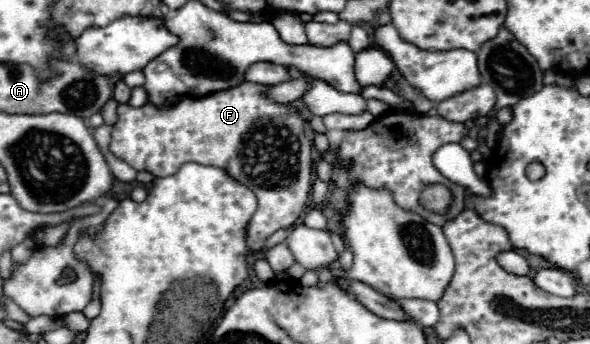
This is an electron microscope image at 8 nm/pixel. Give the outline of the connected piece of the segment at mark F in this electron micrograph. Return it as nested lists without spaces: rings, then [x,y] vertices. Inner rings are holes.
[[[242,82],[236,88],[208,94],[204,98],[184,98],[170,108],[154,108],[152,104],[132,108],[130,104],[118,104],[118,122],[112,126],[110,152],[130,164],[136,172],[150,172],[154,178],[174,174],[186,162],[198,162],[226,170],[228,176],[248,186],[258,198],[258,210],[246,228],[246,244],[250,252],[260,252],[264,240],[272,232],[296,224],[312,190],[312,142],[304,134],[306,120],[292,104],[268,100],[266,92],[268,86]]]

